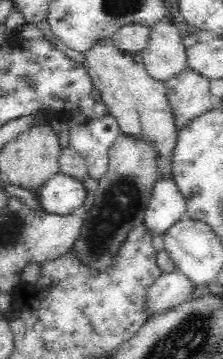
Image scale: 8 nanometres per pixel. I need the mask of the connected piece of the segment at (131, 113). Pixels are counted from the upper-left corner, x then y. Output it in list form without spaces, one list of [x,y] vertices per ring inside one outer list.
[[[112,36],[95,38],[89,46],[81,50],[83,67],[86,69],[98,97],[106,105],[119,124],[121,132],[143,135],[155,140],[161,150],[161,159],[167,161],[167,167],[161,170],[163,176],[171,176],[171,154],[178,136],[172,122],[172,113],[164,82],[152,78],[142,63],[137,63],[131,53],[115,45]]]

